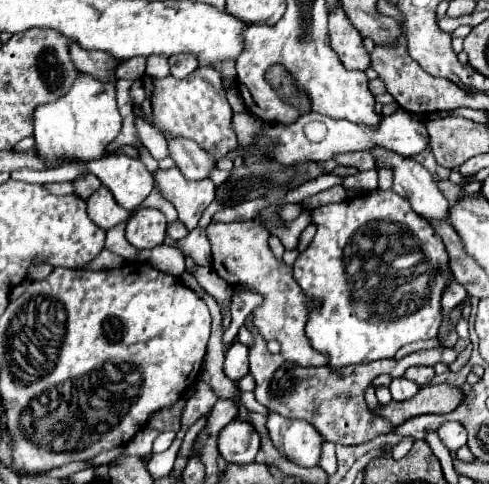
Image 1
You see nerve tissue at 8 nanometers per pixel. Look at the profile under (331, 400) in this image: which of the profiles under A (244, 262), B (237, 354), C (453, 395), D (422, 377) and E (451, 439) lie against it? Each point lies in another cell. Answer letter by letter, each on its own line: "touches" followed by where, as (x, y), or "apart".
A: touches (300, 364)
B: touches (249, 360)
C: touches (385, 418)
D: touches (416, 365)
E: apart

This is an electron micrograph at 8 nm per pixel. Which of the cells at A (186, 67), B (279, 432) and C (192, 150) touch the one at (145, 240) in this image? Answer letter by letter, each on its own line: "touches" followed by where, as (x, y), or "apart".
A: apart
B: apart
C: apart

